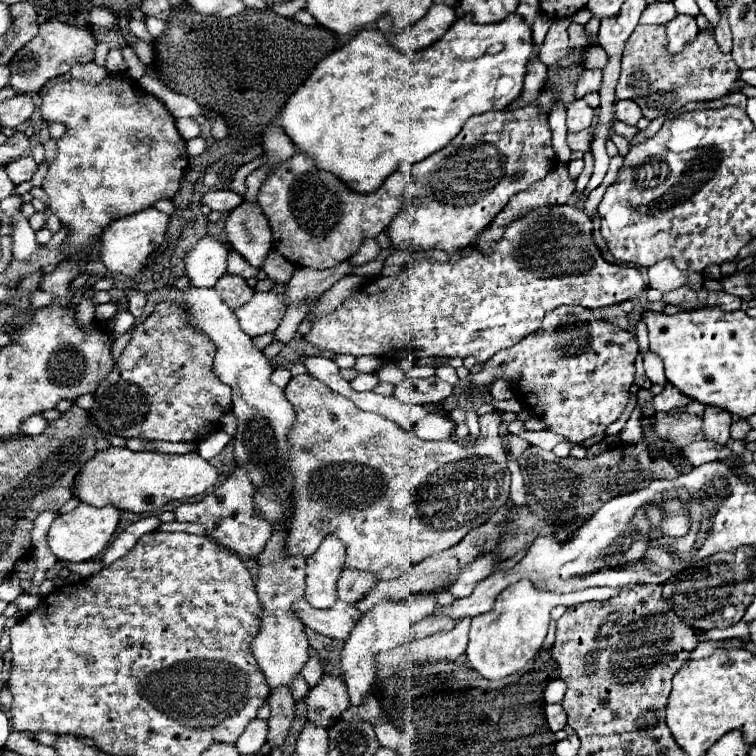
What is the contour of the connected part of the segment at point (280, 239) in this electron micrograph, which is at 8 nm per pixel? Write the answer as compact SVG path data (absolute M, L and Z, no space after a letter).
M296 152L272 168L258 192L258 204L272 228L276 250L296 266L332 268L356 254L366 238L376 238L400 212L406 198L414 194L408 172L392 172L384 184L370 194L350 190L332 172L316 168L314 158Z

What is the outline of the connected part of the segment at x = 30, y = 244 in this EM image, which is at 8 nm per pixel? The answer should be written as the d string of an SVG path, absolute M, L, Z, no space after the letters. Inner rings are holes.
M18 212L14 216L14 232L12 232L12 240L14 240L14 248L12 248L12 256L14 260L26 260L34 248L38 246L36 238L34 238L34 230L30 228L28 220L22 216L22 212Z

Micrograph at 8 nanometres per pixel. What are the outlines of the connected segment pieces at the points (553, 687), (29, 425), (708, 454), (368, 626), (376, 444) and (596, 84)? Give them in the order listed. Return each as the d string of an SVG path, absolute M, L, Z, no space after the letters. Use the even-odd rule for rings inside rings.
M552 680L544 690L544 700L548 704L562 704L566 692L566 684L562 680Z
M36 414L36 416L30 416L28 420L24 420L22 434L26 434L26 436L34 436L34 434L44 432L44 430L46 430L46 426L48 426L48 420L46 420L44 416Z
M700 440L700 442L692 442L686 448L682 448L682 456L692 464L692 466L700 466L704 462L712 462L718 458L718 450L722 446L710 440Z
M418 592L402 600L394 600L394 598L382 600L362 616L360 624L356 624L356 628L352 630L352 636L346 640L344 650L342 650L342 672L344 672L344 682L348 686L350 704L360 704L362 696L370 692L374 684L374 676L376 676L374 654L404 644L408 640L408 630L418 620L426 618L434 606L436 606L434 592Z
M310 374L294 376L284 392L286 392L288 402L296 410L296 424L290 430L290 446L292 446L290 470L292 470L294 480L296 480L296 492L294 492L296 496L294 496L294 514L292 514L292 522L290 522L290 530L288 530L288 540L286 540L288 554L312 556L316 552L316 548L320 546L324 534L334 534L334 536L338 536L346 544L346 552L348 552L348 556L346 556L346 568L368 570L368 572L376 574L380 580L390 580L390 578L402 576L408 568L412 568L414 564L418 564L426 556L430 556L434 552L442 552L442 550L458 544L470 530L474 530L480 524L488 522L510 500L510 496L508 496L508 490L510 490L510 472L508 472L508 466L506 466L506 448L504 448L504 442L502 442L500 434L496 434L496 428L500 428L500 412L498 410L480 416L480 420L486 420L486 442L482 442L480 438L476 438L476 440L472 440L470 450L468 450L472 454L466 454L466 458L448 458L448 442L430 442L430 444L426 444L426 452L424 452L424 440L412 436L410 432L404 432L404 428L396 426L396 422L392 422L392 420L386 420L386 418L382 418L378 414L360 410L352 400L344 398L342 394L332 392L330 388L326 388L320 380L316 380Z
M586 70L580 76L580 84L576 84L576 98L582 98L588 92L598 92L602 86L602 70Z

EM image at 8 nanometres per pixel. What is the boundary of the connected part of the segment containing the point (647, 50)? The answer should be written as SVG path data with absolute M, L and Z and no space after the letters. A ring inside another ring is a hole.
M638 26L624 48L622 72L616 86L616 96L634 100L648 120L658 116L672 116L680 106L688 102L708 102L726 96L740 70L736 68L730 54L722 54L716 46L712 28L708 34L700 32L684 52L668 56L664 52L664 26Z

